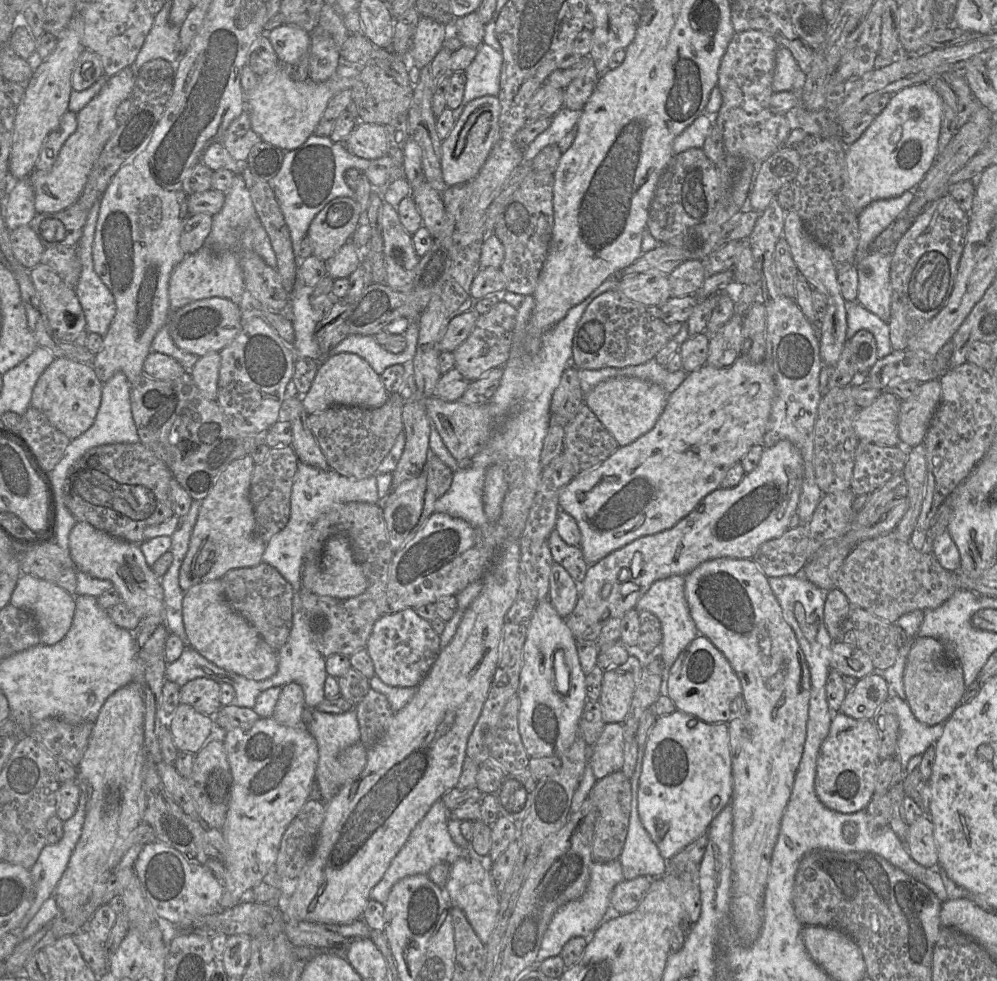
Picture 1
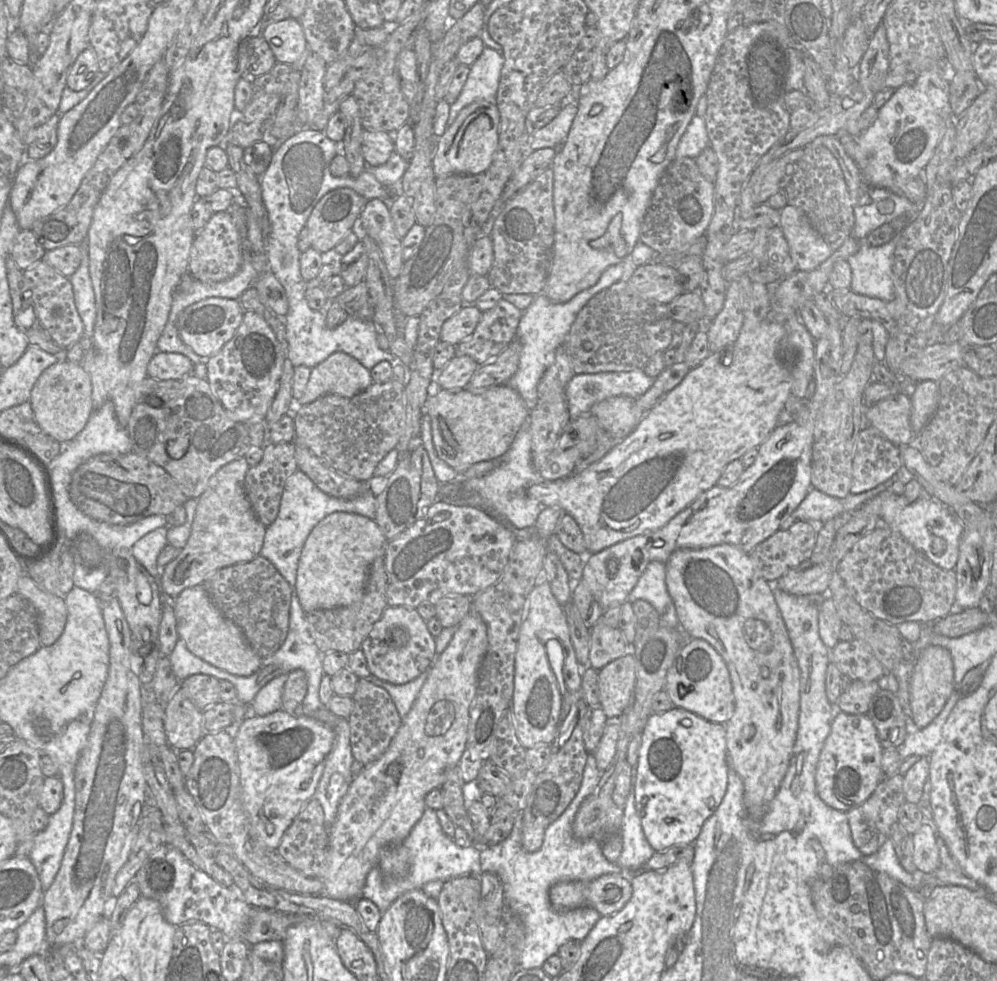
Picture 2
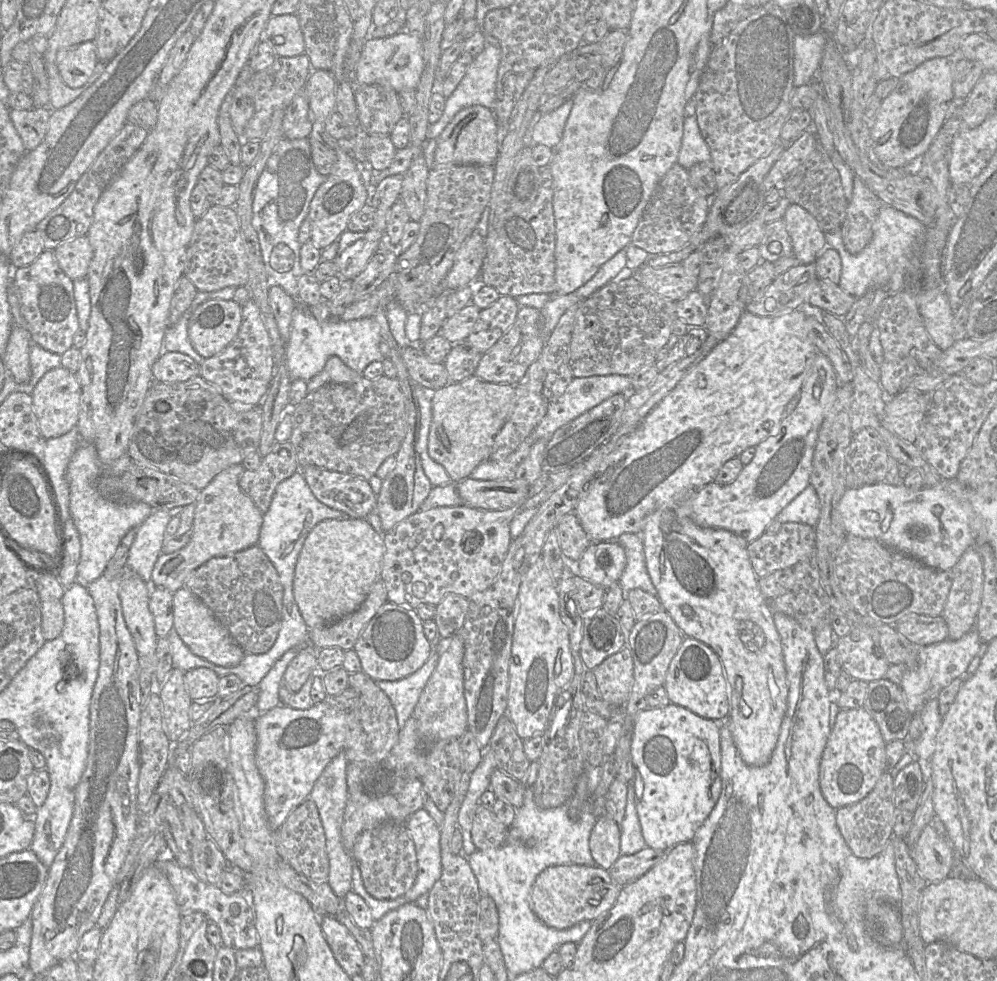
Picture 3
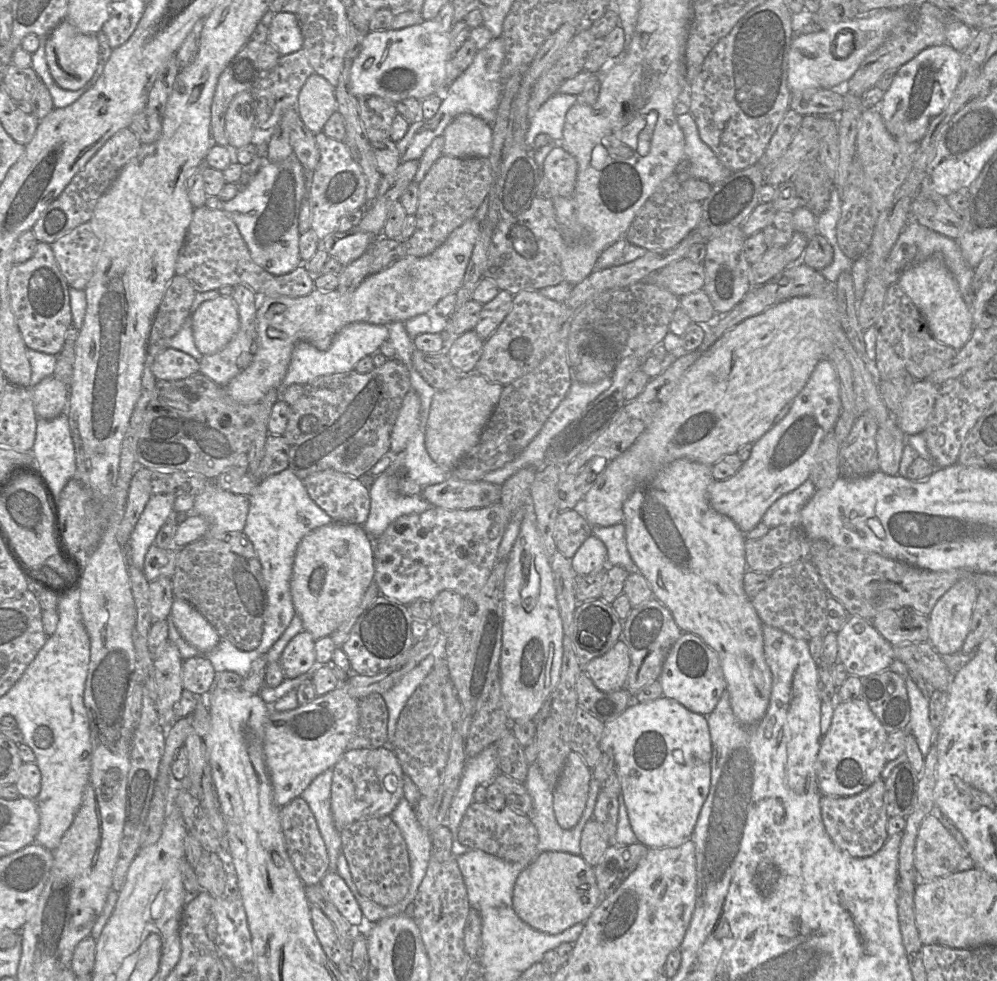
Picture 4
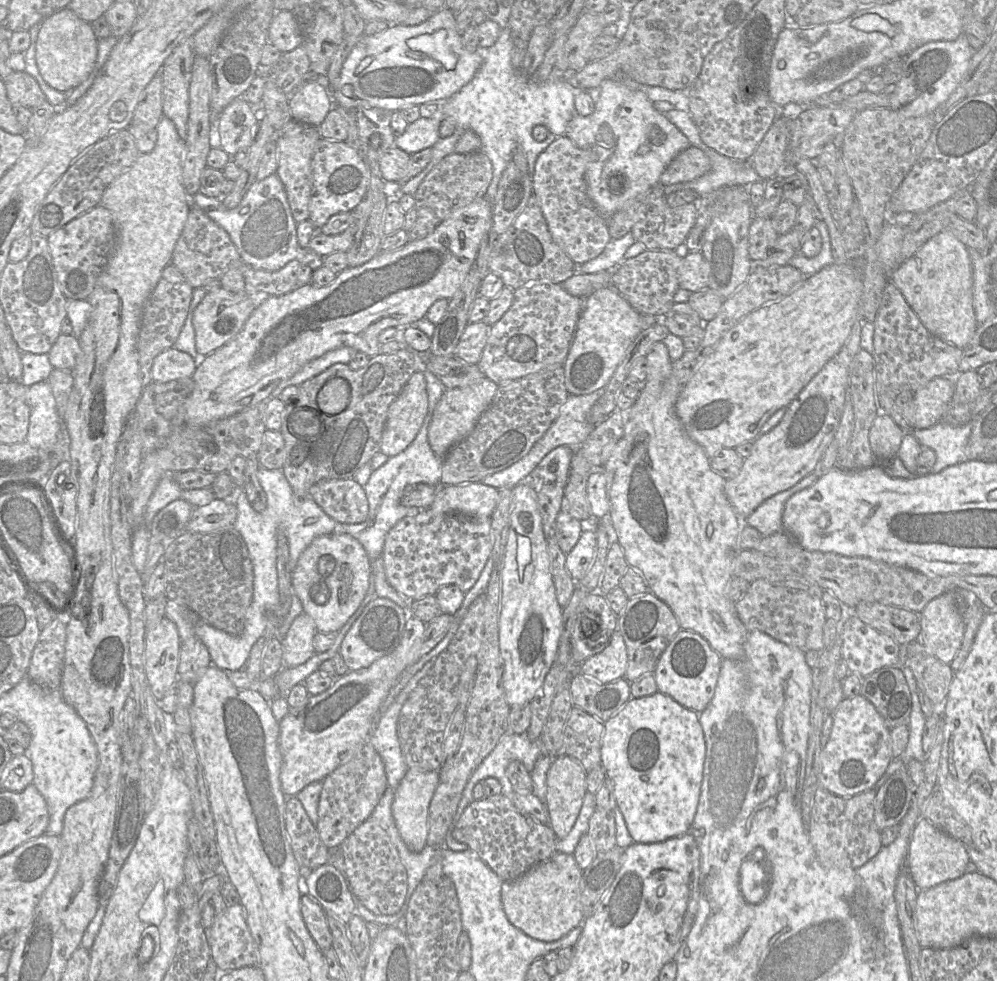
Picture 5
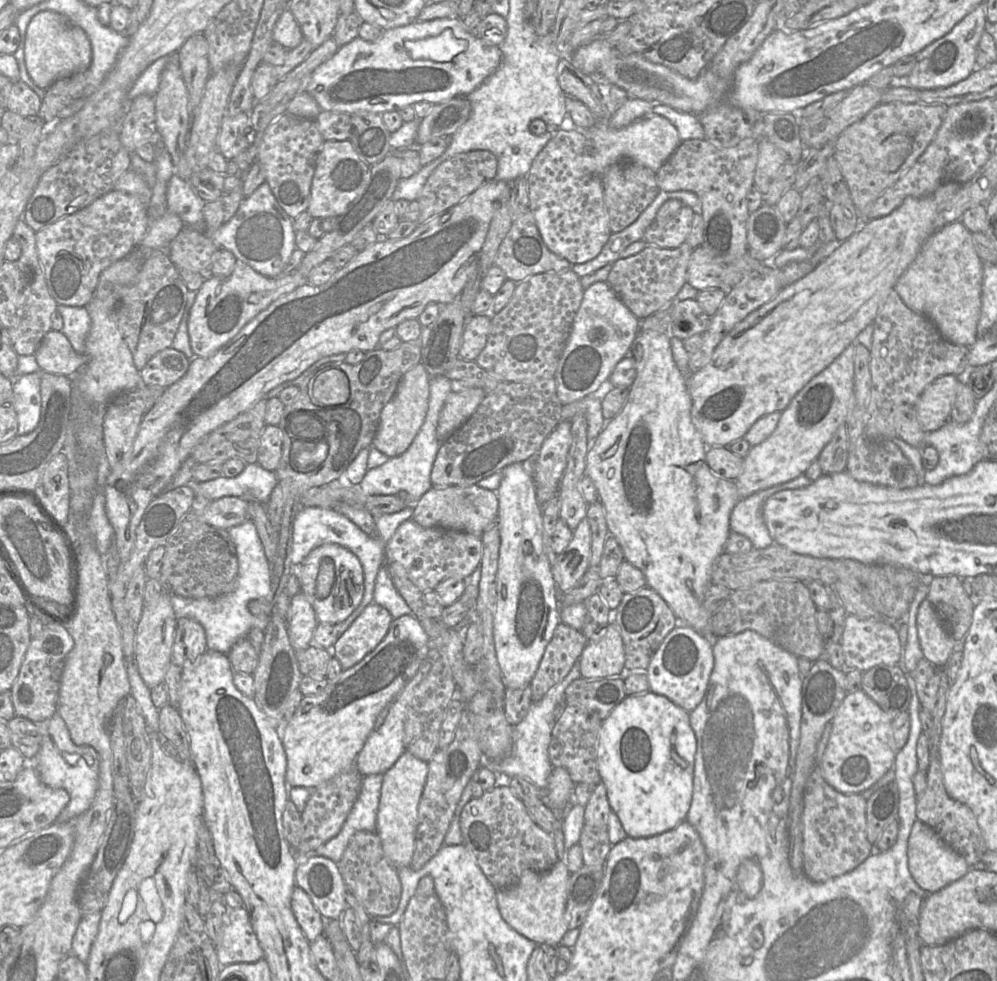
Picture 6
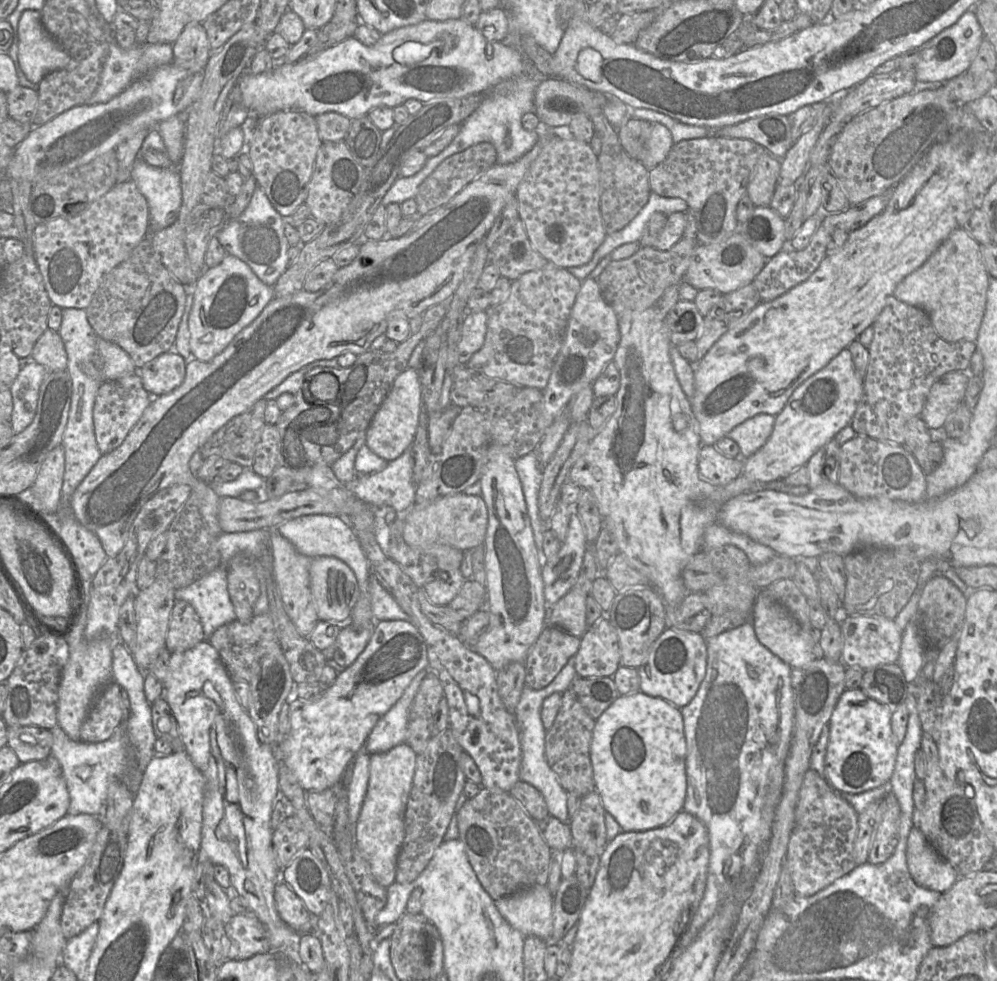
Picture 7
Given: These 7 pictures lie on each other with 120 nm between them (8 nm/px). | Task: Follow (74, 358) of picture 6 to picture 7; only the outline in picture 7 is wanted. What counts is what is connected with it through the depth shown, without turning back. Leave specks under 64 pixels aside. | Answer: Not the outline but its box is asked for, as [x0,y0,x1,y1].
[31,329,67,371]

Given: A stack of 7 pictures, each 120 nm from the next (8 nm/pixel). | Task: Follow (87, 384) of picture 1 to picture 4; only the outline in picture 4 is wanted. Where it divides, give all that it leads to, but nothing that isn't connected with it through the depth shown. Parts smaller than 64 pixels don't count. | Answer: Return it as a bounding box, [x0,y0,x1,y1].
[31,375,70,419]

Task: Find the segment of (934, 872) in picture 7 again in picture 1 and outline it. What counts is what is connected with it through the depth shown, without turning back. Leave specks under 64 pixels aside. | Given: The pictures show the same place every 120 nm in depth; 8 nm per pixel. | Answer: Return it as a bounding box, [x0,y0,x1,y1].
[905,814,938,868]

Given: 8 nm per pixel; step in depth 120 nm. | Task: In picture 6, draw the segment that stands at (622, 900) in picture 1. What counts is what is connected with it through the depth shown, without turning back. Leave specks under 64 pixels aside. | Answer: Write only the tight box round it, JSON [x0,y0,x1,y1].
[497,859,570,946]

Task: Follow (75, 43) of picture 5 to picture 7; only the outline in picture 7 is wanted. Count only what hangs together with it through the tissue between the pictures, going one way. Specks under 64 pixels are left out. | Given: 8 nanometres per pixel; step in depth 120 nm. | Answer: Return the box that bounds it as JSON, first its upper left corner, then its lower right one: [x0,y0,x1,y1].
[18,10,70,85]

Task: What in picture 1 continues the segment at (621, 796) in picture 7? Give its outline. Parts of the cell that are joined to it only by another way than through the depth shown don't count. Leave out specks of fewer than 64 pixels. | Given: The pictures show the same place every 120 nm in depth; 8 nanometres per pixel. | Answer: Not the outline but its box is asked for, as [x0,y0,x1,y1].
[637,710,732,860]

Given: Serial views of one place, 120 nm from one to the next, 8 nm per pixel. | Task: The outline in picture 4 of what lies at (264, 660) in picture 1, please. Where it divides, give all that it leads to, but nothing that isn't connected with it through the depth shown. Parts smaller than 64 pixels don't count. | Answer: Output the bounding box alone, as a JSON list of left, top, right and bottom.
[171,597,218,652]

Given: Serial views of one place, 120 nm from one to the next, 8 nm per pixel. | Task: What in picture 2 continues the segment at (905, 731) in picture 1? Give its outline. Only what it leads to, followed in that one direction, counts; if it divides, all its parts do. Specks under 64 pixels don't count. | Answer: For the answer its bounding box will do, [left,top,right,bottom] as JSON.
[898,691,960,760]

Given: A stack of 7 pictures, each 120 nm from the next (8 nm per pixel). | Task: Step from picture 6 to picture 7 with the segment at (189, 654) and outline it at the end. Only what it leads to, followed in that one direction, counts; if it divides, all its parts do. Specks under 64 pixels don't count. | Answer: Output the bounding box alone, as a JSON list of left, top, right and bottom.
[166,600,205,653]

